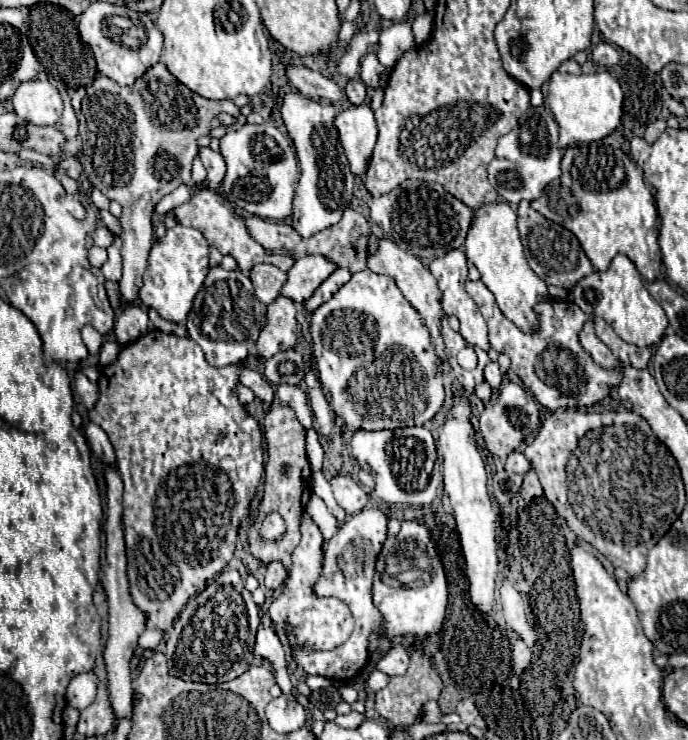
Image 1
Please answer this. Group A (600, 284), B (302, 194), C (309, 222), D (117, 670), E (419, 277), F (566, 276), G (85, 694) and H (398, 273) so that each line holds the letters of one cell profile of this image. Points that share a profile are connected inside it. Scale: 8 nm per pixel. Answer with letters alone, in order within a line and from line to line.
A
B C
D
E H
F
G

